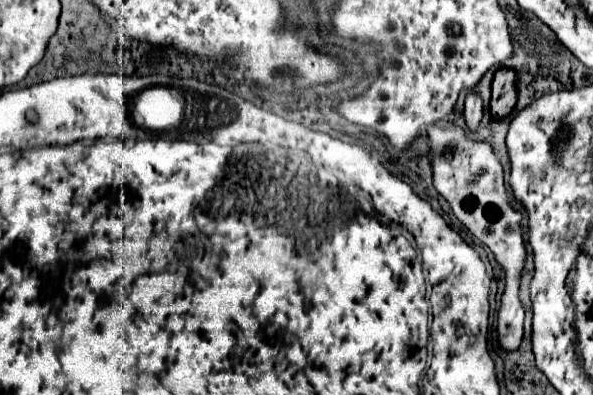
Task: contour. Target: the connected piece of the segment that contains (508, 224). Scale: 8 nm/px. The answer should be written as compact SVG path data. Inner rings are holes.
M434 123L432 133L428 133L428 139L436 191L448 201L454 215L464 223L464 227L494 253L498 265L506 271L506 291L502 295L502 307L498 311L498 341L502 349L514 351L520 347L524 335L524 307L520 303L518 293L528 251L520 227L522 213L514 209L508 197L504 183L504 167L488 141L468 139L466 131L456 123Z

